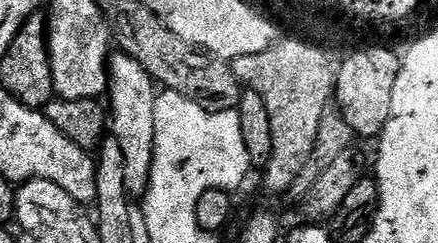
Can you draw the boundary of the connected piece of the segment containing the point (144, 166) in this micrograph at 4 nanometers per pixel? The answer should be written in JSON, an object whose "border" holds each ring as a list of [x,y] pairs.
{"border":[[[124,52],[110,57],[107,106],[111,111],[111,136],[123,151],[125,182],[130,196],[144,195],[149,189],[151,164],[155,160],[155,104],[158,93],[155,80],[137,58]]]}

